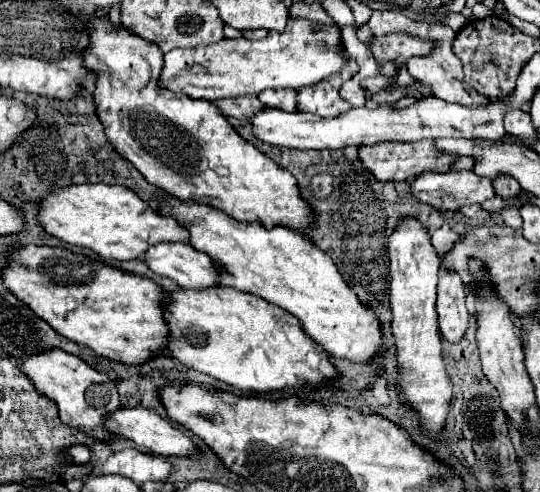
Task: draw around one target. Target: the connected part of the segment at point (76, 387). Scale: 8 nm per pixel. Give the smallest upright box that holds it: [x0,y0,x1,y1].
[19,350,121,442]

